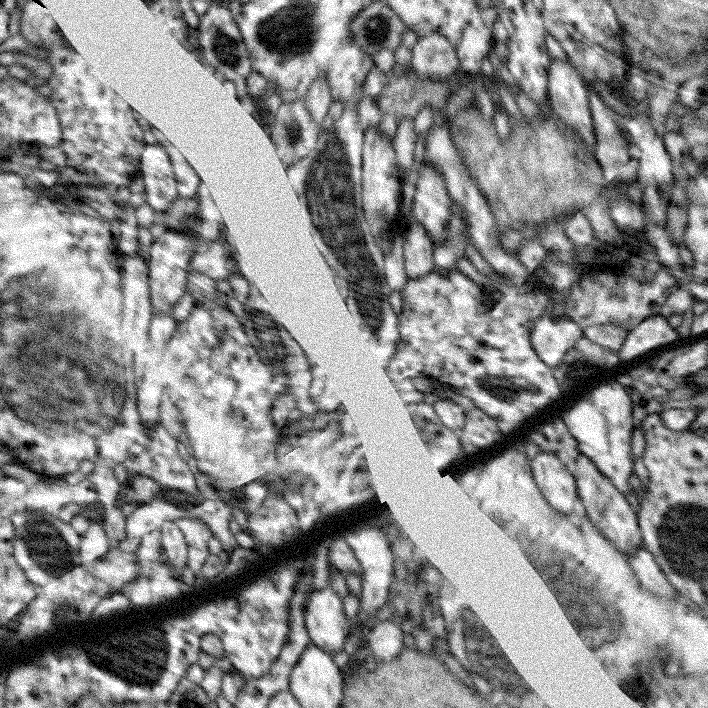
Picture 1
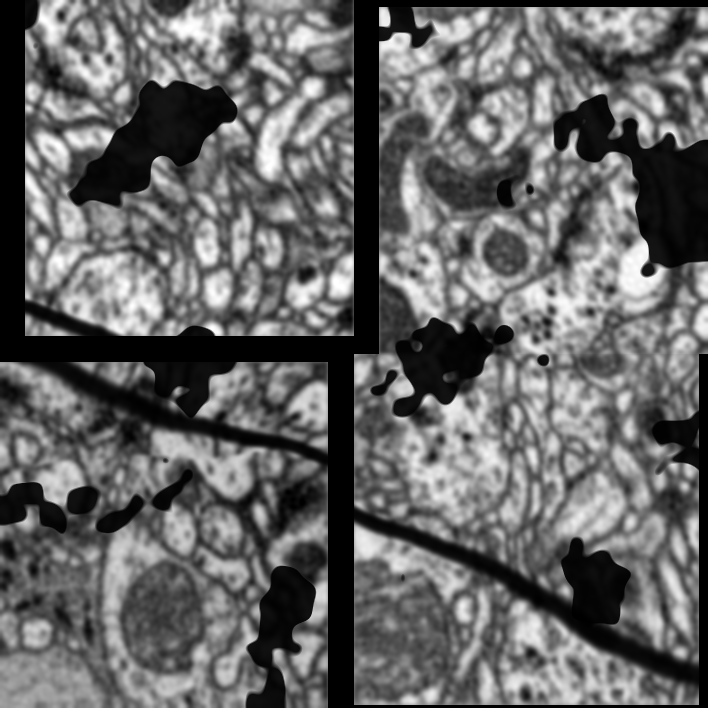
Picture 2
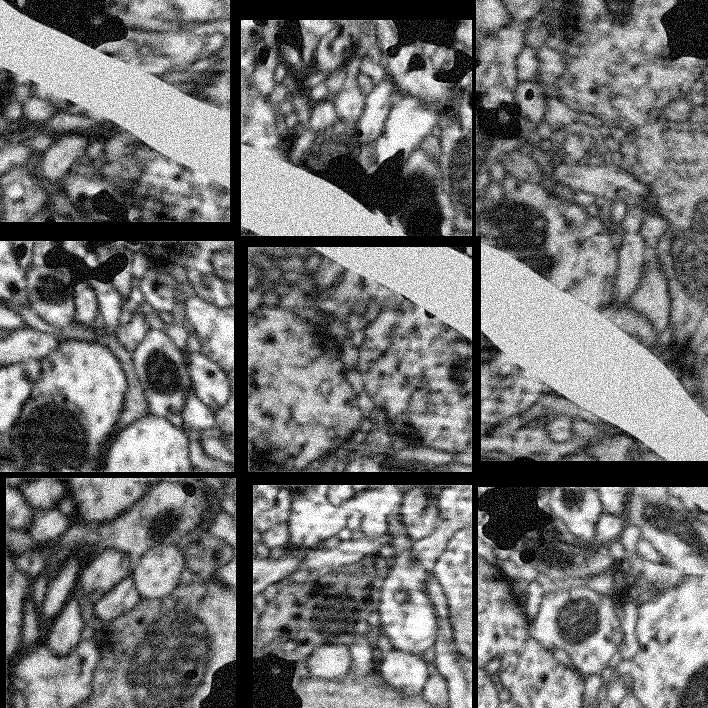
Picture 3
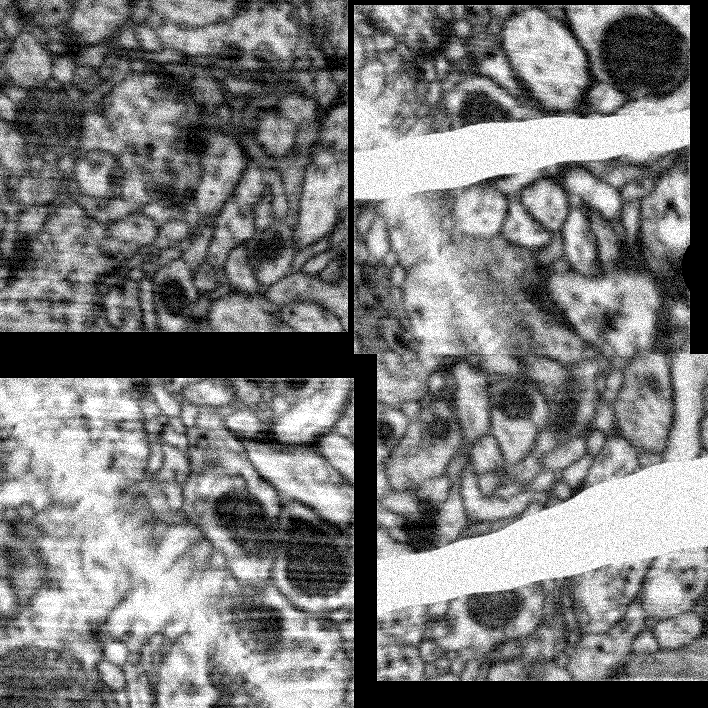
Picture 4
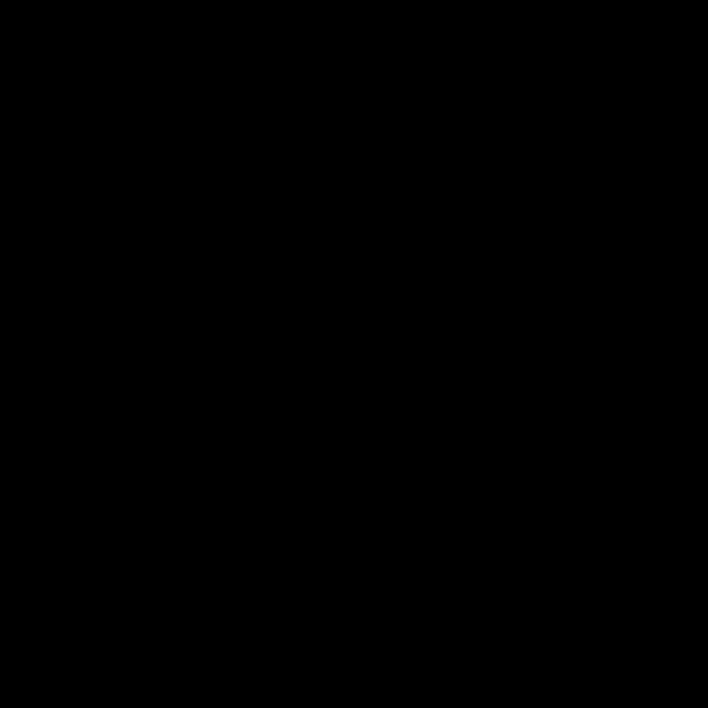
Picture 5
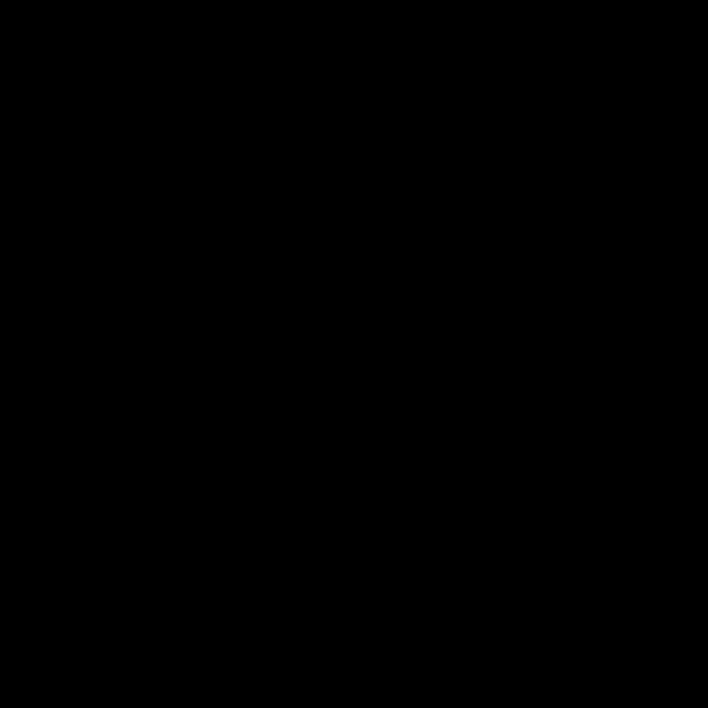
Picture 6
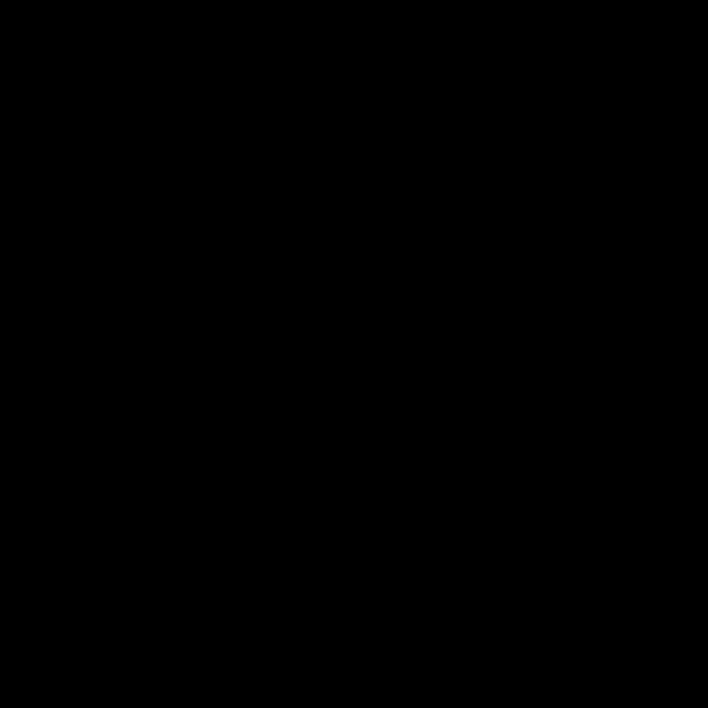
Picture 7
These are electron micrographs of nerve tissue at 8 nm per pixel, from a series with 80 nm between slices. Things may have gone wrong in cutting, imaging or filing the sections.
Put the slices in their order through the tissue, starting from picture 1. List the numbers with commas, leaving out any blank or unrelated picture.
1, 2, 3, 4

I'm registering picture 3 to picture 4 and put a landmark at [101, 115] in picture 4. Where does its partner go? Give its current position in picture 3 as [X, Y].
[293, 158]

